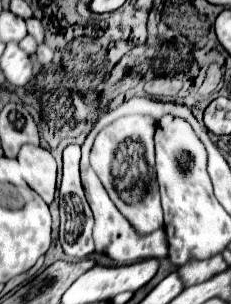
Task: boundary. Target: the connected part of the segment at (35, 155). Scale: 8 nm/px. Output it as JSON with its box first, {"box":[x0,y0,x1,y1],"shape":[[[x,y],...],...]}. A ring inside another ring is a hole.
{"box":[17,144,57,202],"shape":[[[25,144],[19,150],[17,162],[21,166],[23,180],[47,202],[53,202],[55,196],[55,178],[57,178],[57,164],[49,150],[33,144]]]}

